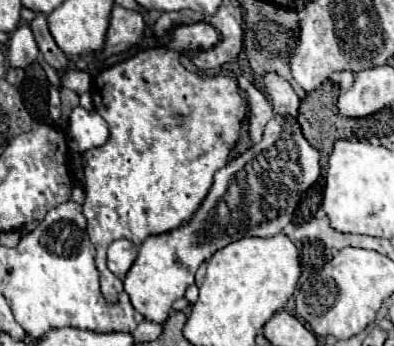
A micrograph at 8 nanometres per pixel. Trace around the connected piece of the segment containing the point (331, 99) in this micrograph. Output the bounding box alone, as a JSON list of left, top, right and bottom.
[298,81,378,169]

